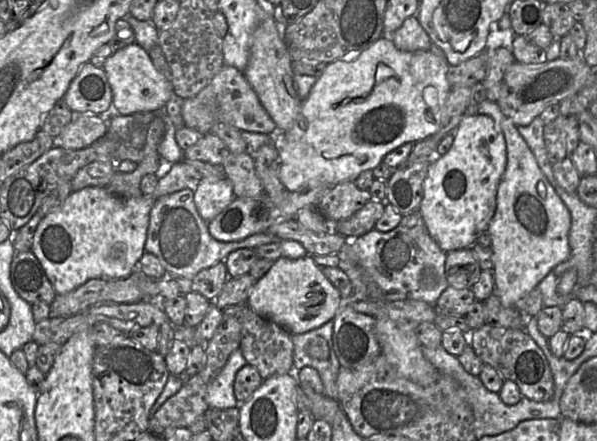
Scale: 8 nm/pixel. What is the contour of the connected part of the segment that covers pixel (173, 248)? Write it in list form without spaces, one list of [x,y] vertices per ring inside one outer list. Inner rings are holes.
[[[186,188],[171,194],[166,194],[162,197],[160,197],[156,202],[155,205],[152,207],[151,211],[150,211],[150,220],[149,220],[149,226],[148,226],[148,230],[147,230],[147,238],[146,238],[146,242],[145,242],[145,252],[147,253],[151,253],[153,255],[155,255],[160,263],[162,264],[162,266],[164,267],[166,273],[168,276],[174,277],[174,278],[184,278],[184,279],[193,279],[194,276],[196,274],[198,274],[199,272],[201,272],[202,270],[205,270],[207,268],[212,267],[215,264],[218,264],[219,262],[224,262],[224,260],[226,259],[226,257],[239,249],[248,249],[248,248],[252,248],[255,249],[261,245],[265,245],[265,244],[271,244],[271,243],[281,243],[281,241],[291,241],[291,240],[282,240],[279,237],[272,235],[272,234],[268,234],[268,233],[259,233],[259,234],[255,234],[252,236],[249,236],[241,241],[235,241],[235,242],[221,242],[218,241],[216,239],[214,239],[209,231],[208,231],[208,227],[207,227],[207,223],[201,218],[201,216],[199,215],[197,208],[195,206],[194,203],[194,191],[192,189]]]

